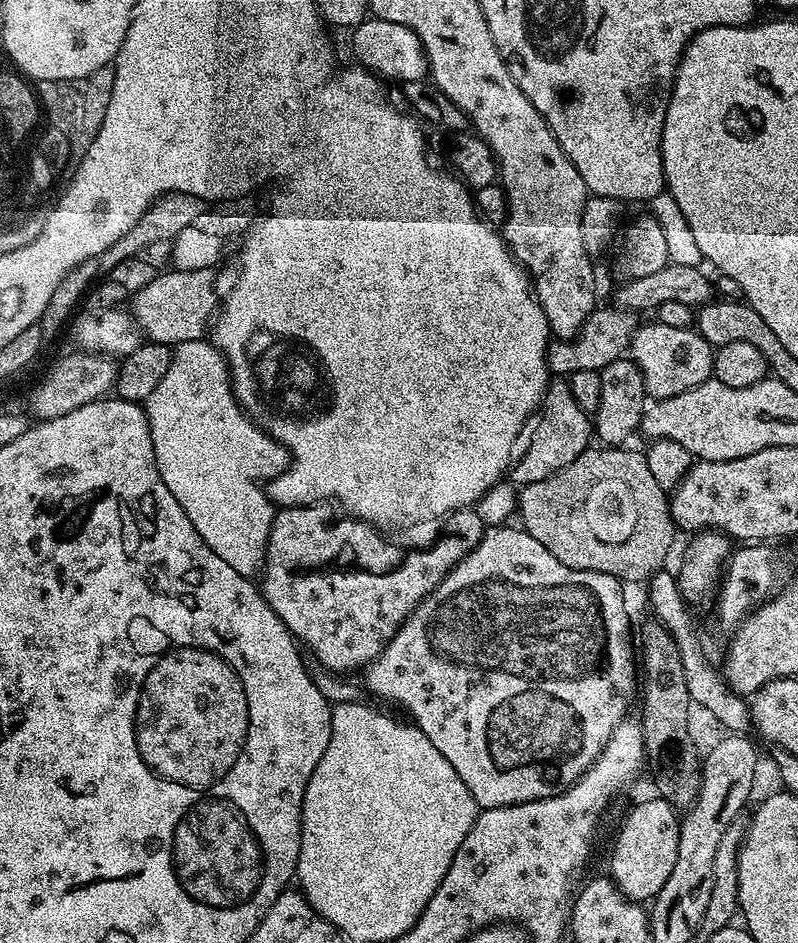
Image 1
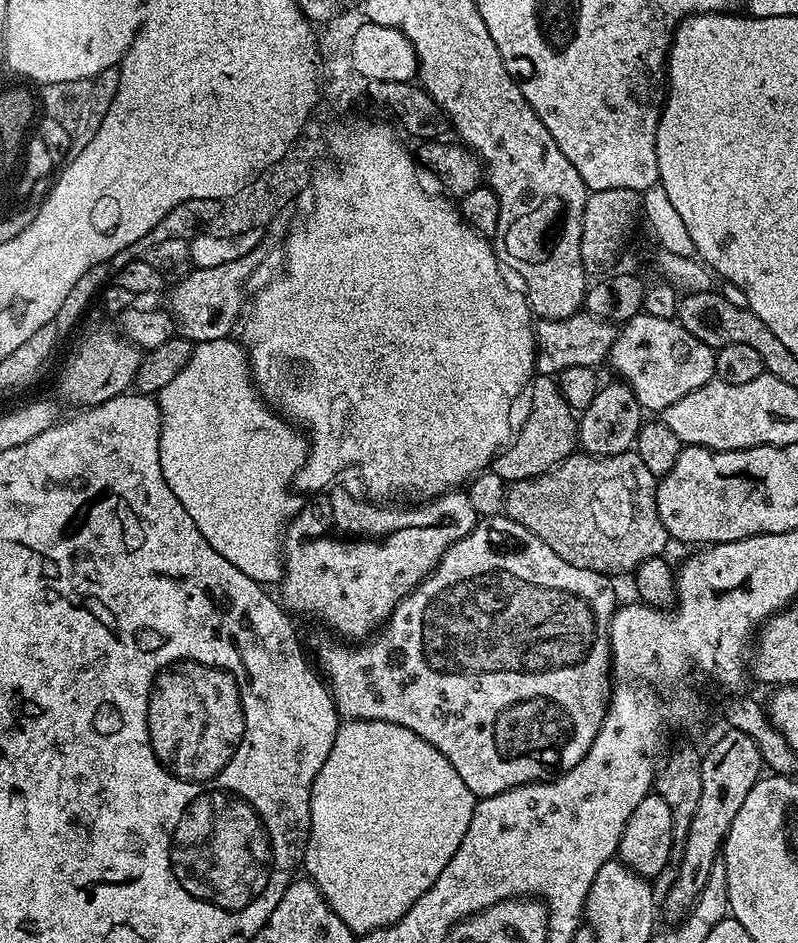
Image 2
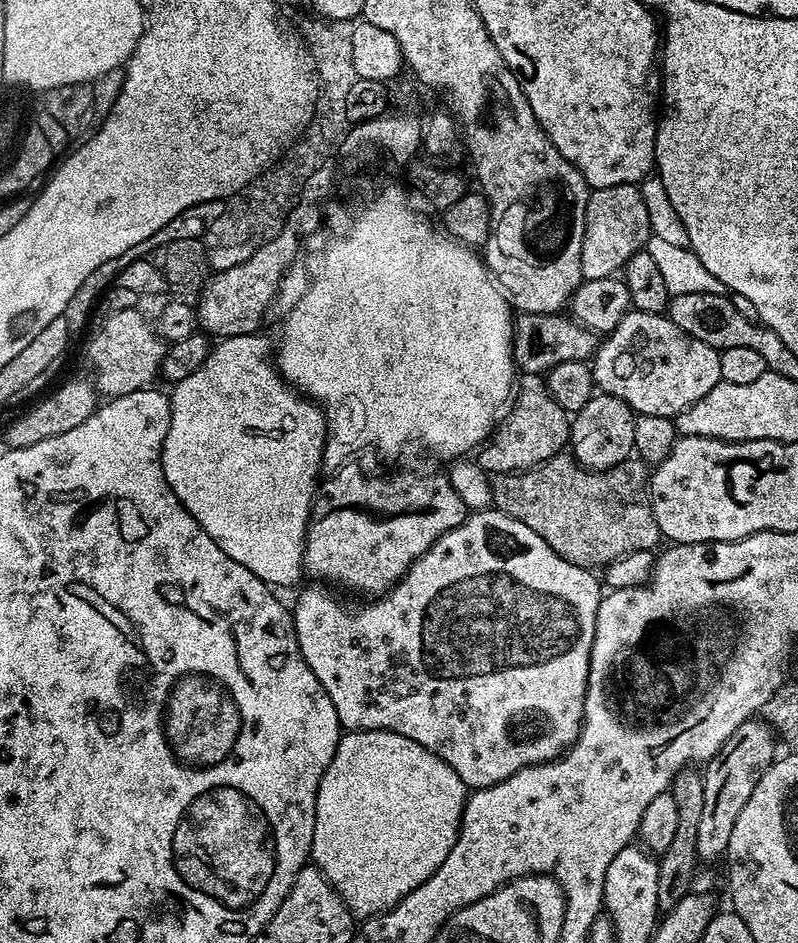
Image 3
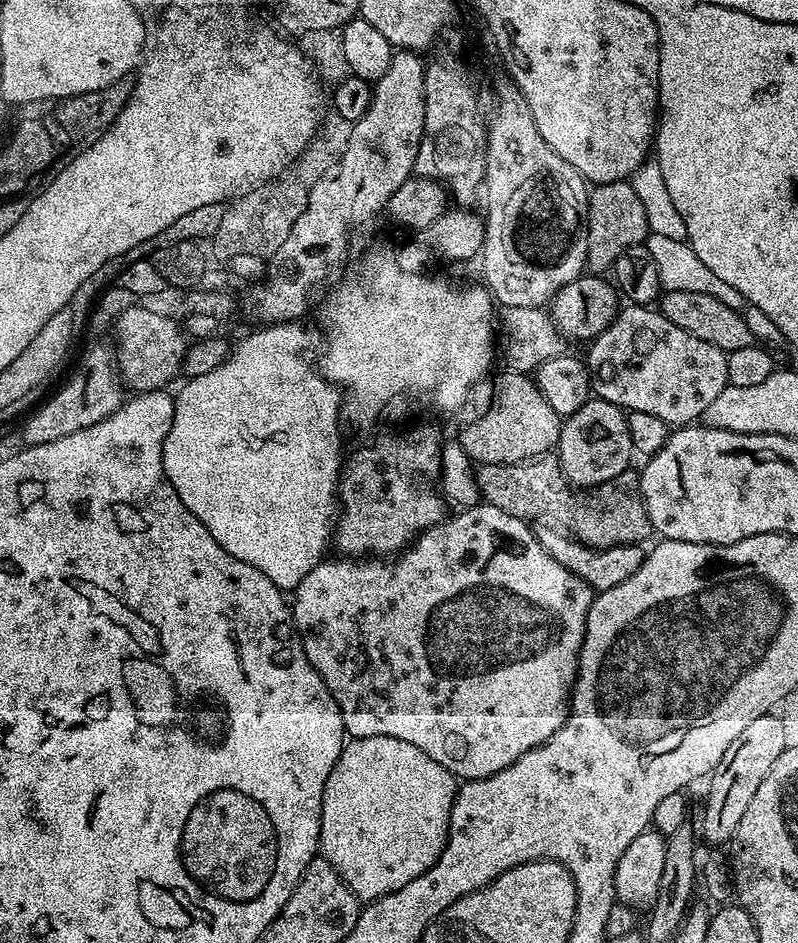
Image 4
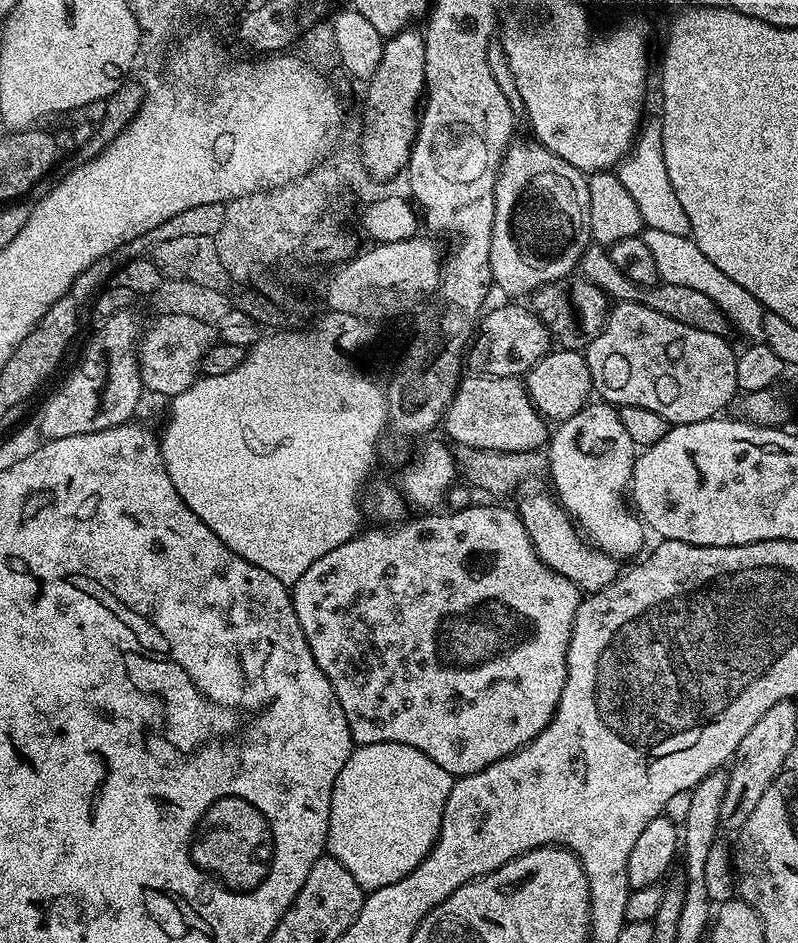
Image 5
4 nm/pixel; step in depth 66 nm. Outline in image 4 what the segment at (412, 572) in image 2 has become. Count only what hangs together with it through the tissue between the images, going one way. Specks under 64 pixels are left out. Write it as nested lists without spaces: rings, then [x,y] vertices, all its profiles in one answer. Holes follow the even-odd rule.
[[[420,424],[417,428],[412,428],[409,432],[388,432],[385,436],[380,436],[373,442],[369,448],[364,448],[361,452],[356,452],[352,457],[347,457],[346,463],[342,468],[342,475],[338,485],[338,504],[339,512],[338,519],[334,524],[334,544],[341,548],[343,555],[348,558],[388,558],[393,554],[399,553],[401,550],[409,547],[415,541],[416,537],[421,532],[425,532],[428,528],[433,528],[436,524],[441,524],[446,518],[446,511],[444,512],[444,504],[446,500],[439,491],[431,492],[428,489],[428,484],[424,481],[424,476],[432,476],[432,478],[440,475],[440,450],[442,447],[442,439],[440,440],[440,428],[436,424]]]

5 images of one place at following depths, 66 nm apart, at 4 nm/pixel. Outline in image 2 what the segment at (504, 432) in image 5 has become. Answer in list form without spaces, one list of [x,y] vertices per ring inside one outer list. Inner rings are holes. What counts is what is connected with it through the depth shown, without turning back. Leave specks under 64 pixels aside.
[[[537,375],[531,381],[530,396],[531,392],[532,409],[529,410],[524,425],[521,428],[519,425],[518,431],[511,437],[510,443],[496,455],[495,460],[490,465],[491,471],[496,472],[498,478],[502,478],[505,482],[546,474],[551,468],[558,466],[568,456],[575,453],[578,448],[578,416],[568,405],[566,398],[562,398],[559,383],[551,376]]]

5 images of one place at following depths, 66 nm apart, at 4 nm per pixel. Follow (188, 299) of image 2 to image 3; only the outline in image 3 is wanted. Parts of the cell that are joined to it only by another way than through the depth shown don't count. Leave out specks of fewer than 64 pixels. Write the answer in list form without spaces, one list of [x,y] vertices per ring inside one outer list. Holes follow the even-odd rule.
[[[301,207],[299,211],[292,216],[293,226],[287,232],[283,232],[282,236],[270,236],[262,242],[262,250],[252,254],[246,262],[239,263],[238,266],[232,266],[229,270],[224,270],[211,275],[203,285],[204,292],[200,296],[200,301],[195,301],[196,319],[199,327],[209,335],[218,338],[225,336],[244,336],[253,335],[259,328],[268,308],[271,306],[277,292],[280,288],[282,280],[278,277],[278,270],[288,262],[288,258],[292,256],[294,248],[300,245],[301,240],[298,232],[302,230],[312,229],[312,224],[316,224],[315,217],[317,211],[313,207]]]

